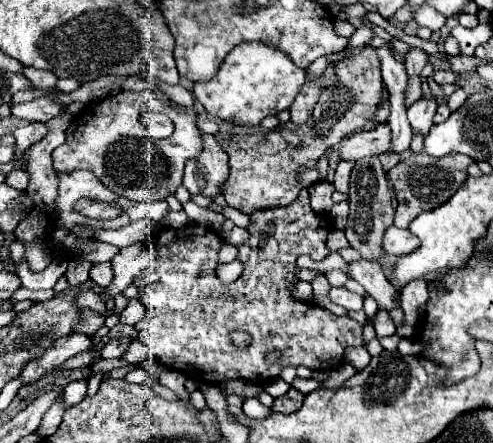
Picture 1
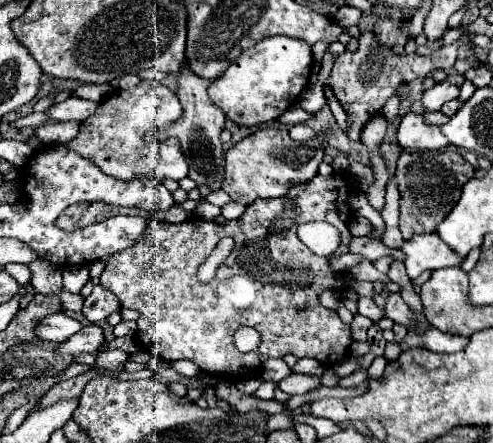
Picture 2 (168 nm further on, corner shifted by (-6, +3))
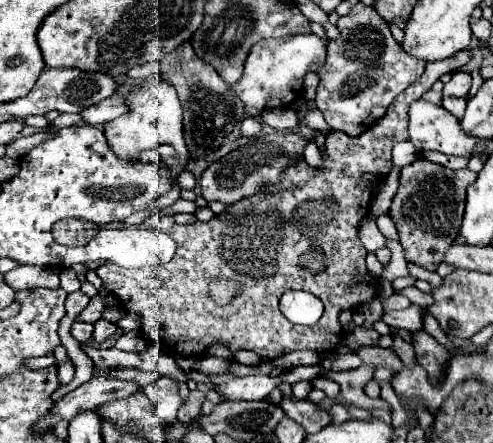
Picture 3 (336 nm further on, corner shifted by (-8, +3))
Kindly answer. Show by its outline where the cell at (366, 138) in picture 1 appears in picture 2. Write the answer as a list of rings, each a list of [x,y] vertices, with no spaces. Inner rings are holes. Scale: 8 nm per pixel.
[[[408,112],[400,120],[396,138],[404,150],[412,150],[412,152],[442,150],[442,148],[450,146],[450,142],[446,142],[446,136],[442,136],[440,126],[426,124],[424,116],[414,114],[414,112]]]

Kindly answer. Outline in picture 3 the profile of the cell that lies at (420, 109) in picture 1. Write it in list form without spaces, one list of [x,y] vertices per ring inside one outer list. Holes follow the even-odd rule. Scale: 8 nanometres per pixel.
[[[454,72],[452,80],[442,88],[442,98],[464,98],[470,90],[470,80],[470,74]]]

